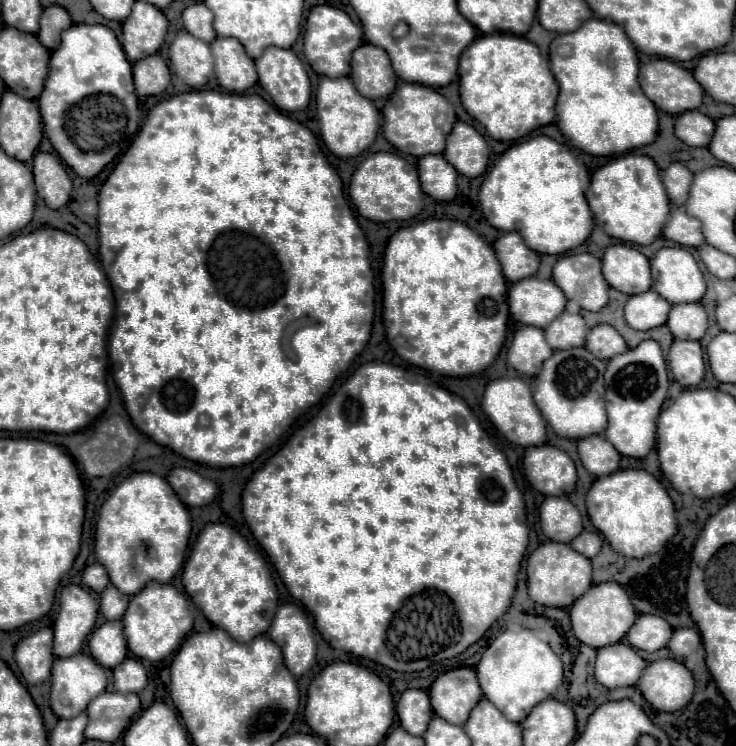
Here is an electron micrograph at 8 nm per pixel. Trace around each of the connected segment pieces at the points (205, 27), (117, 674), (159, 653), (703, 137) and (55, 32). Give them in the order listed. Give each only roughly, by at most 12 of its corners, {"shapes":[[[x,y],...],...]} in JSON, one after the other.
{"shapes":[[[202,2],[182,14],[184,28],[204,42],[212,42],[214,16]],[[134,656],[114,668],[118,692],[142,692],[146,670]],[[146,584],[122,622],[128,650],[160,662],[194,626],[172,584]],[[692,110],[676,116],[676,136],[688,146],[708,146],[714,122]],[[62,6],[44,8],[38,40],[48,50],[60,44],[60,32],[72,26]]]}

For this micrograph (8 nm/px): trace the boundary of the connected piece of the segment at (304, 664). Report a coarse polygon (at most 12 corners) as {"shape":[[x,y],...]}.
{"shape":[[282,604],[268,636],[300,678],[316,660],[310,622]]}

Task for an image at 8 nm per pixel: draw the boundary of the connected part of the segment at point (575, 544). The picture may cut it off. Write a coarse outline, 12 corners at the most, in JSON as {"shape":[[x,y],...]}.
{"shape":[[582,532],[570,546],[588,558],[602,548],[602,536]]}

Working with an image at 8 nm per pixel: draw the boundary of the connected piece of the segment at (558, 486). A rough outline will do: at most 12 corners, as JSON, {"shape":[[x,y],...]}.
{"shape":[[550,444],[526,450],[530,486],[568,496],[574,460]]}

